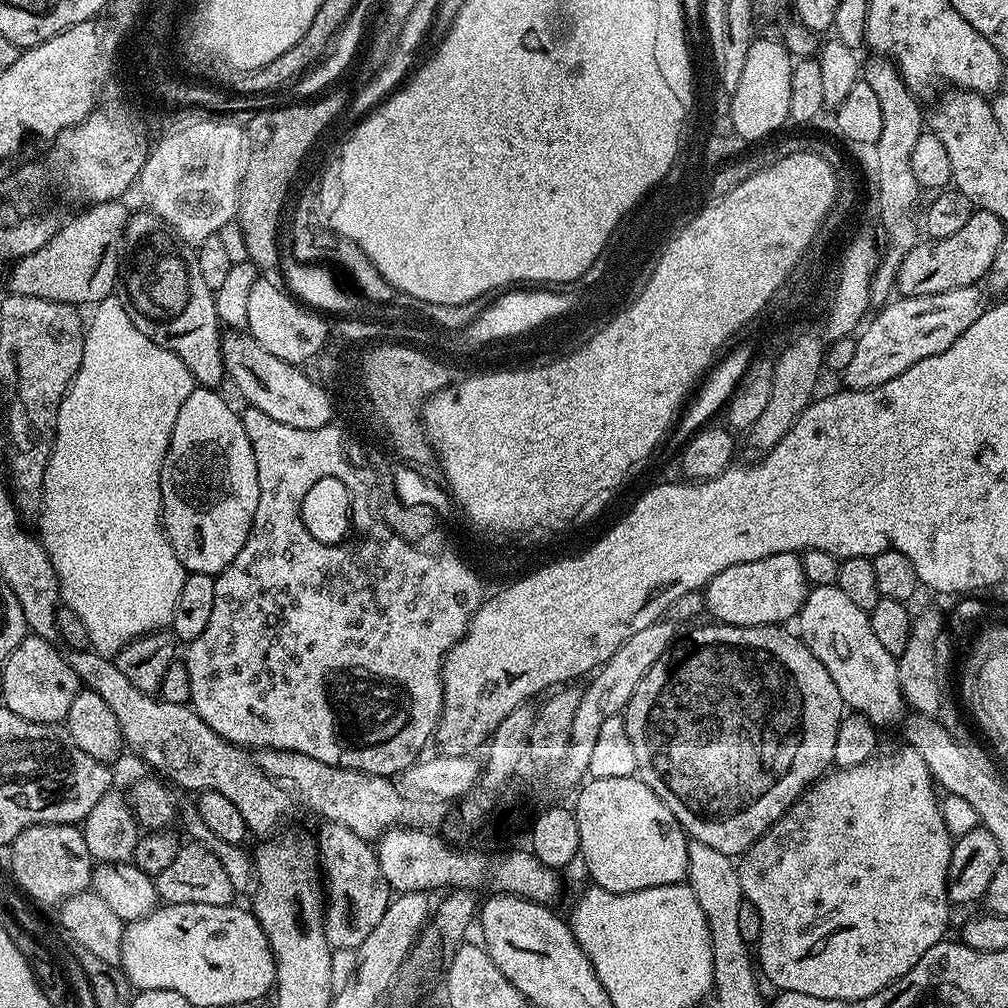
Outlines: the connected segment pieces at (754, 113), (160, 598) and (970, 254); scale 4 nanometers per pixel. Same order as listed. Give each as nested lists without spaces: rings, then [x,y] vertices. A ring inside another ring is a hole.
[[[753,39],[746,62],[743,63],[742,78],[731,94],[733,130],[741,140],[764,140],[771,132],[789,123],[793,67],[794,60],[779,39]]]
[[[119,295],[107,296],[95,305],[93,312],[96,313],[93,314],[92,321],[90,319],[87,321],[84,330],[82,366],[72,380],[72,385],[68,387],[68,392],[60,403],[60,409],[56,415],[56,441],[52,444],[50,462],[46,466],[44,475],[42,493],[44,509],[40,512],[38,539],[48,552],[50,562],[56,571],[56,577],[60,579],[60,599],[63,607],[74,610],[74,614],[82,618],[82,623],[86,625],[86,630],[90,634],[91,651],[98,653],[99,656],[112,658],[131,640],[136,640],[148,632],[167,629],[172,623],[174,606],[178,606],[178,593],[182,590],[182,582],[186,573],[182,562],[172,549],[172,544],[168,541],[168,536],[164,533],[160,506],[160,471],[166,458],[166,450],[170,446],[170,434],[174,430],[178,410],[182,410],[182,402],[190,398],[190,394],[198,385],[196,379],[190,374],[186,362],[182,362],[178,354],[150,342],[150,338],[146,338],[146,334],[142,334],[142,330],[138,330],[138,326],[130,322],[130,314],[126,314]]]
[[[973,211],[970,222],[958,230],[958,234],[950,234],[950,238],[933,240],[921,239],[913,246],[913,250],[924,250],[924,258],[918,258],[916,264],[910,264],[910,274],[896,275],[896,292],[901,297],[941,294],[942,291],[956,290],[958,287],[979,285],[988,275],[991,263],[1006,233],[1005,221],[989,212]]]

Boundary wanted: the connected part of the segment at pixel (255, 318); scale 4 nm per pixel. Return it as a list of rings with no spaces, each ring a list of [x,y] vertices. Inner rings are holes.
[[[263,278],[256,279],[250,286],[246,318],[247,335],[252,336],[258,346],[262,346],[262,350],[270,350],[274,358],[282,358],[287,364],[297,366],[303,366],[308,358],[323,351],[330,325],[319,311],[301,304],[291,292],[281,286],[274,286]]]

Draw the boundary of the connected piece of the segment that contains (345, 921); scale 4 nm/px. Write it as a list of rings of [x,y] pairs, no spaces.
[[[325,823],[318,835],[318,863],[326,881],[324,933],[329,945],[336,948],[359,949],[361,942],[382,922],[390,899],[390,889],[378,866],[376,849],[369,841],[358,838],[346,826]]]

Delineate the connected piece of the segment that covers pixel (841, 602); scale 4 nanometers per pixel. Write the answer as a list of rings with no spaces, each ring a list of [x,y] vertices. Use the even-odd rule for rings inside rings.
[[[835,586],[813,587],[799,610],[799,620],[798,635],[800,639],[812,651],[814,658],[818,658],[818,662],[822,662],[822,666],[826,666],[830,678],[834,678],[834,686],[838,686],[838,694],[851,711],[860,713],[870,723],[877,726],[892,724],[903,712],[906,712],[904,695],[900,689],[900,666],[897,657],[891,656],[882,647],[882,642],[878,642],[868,621],[868,613],[862,611],[858,606],[854,606],[854,602],[850,602],[850,598],[846,598],[846,594],[842,594],[840,588]]]

